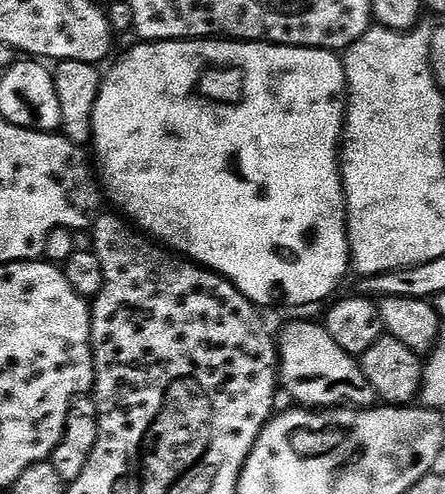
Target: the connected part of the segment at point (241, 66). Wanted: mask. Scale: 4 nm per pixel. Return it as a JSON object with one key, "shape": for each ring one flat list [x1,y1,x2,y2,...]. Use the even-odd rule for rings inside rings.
{"shape":[[224,38,139,42,122,56,125,57,110,72,104,73,93,115,91,148,97,151,95,164,99,169,104,195,108,199,110,196,142,233,192,260,194,264,219,273,258,309,266,310,276,304,301,308,304,304,317,304,325,299,328,301,328,296,340,286,341,279,351,272,345,184,341,181,339,159,347,103,344,59,337,52,322,48,292,48,286,44,258,44,255,40]]}

